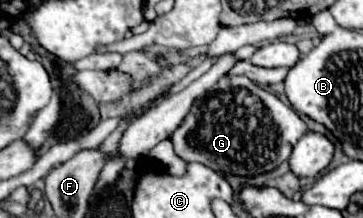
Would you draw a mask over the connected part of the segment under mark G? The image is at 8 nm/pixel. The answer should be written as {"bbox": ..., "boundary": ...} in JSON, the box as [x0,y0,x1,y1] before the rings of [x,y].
{"bbox":[172,76,306,176],"boundary":[[[232,76],[222,78],[206,96],[194,102],[190,114],[174,130],[172,142],[176,154],[186,162],[200,162],[216,172],[256,176],[288,160],[294,144],[306,132],[306,122],[290,104],[284,104],[278,96],[266,92],[246,76]]]}

